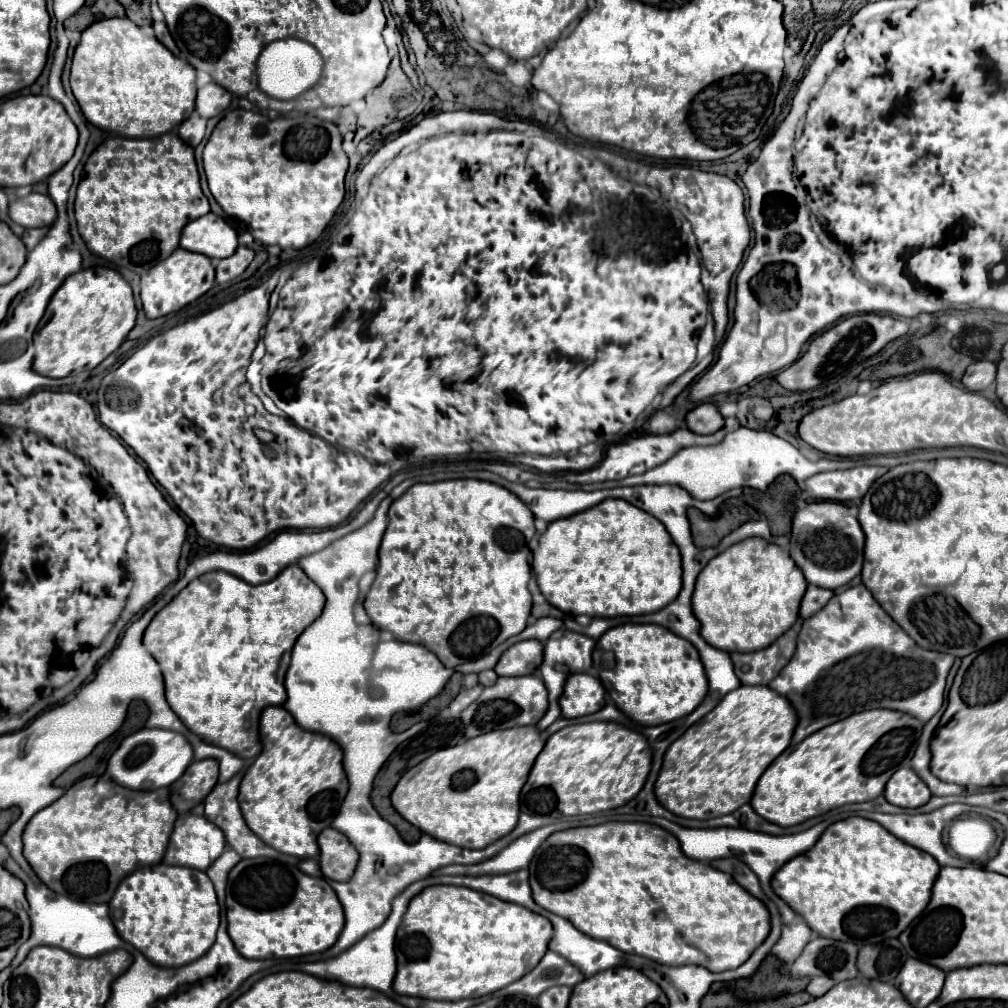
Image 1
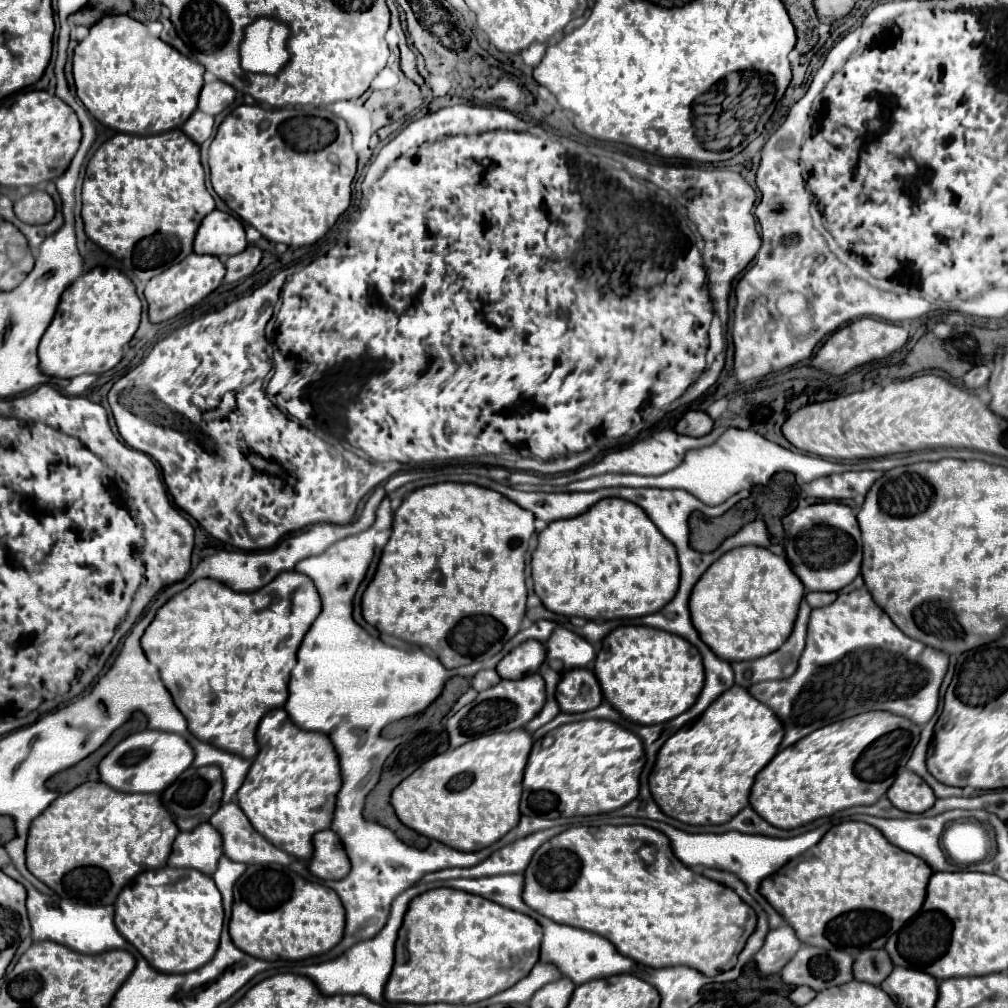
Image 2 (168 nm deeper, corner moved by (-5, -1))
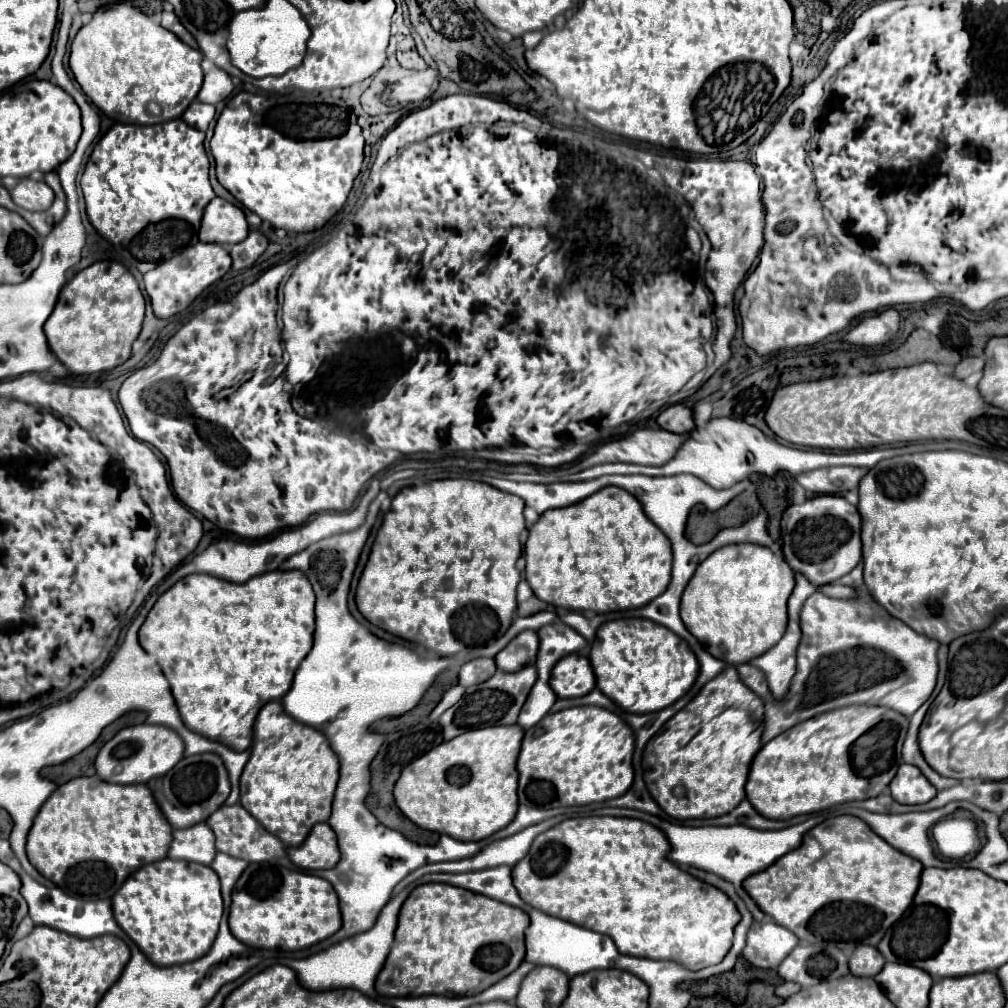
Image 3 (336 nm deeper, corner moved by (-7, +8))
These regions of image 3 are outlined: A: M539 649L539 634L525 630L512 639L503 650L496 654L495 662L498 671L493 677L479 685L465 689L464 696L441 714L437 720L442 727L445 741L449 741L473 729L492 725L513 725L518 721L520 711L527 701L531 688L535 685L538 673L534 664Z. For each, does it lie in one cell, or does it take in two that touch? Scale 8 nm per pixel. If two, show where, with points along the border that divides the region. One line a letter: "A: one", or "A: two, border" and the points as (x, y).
A: two, border (533, 666), (523, 666), (513, 671), (498, 670)

